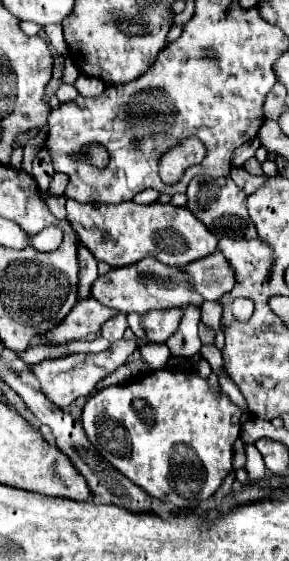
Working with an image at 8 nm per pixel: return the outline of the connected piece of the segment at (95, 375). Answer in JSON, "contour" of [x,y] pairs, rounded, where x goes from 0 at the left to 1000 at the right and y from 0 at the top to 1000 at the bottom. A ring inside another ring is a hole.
{"contour":[[[446,599],[426,602],[398,613],[384,613],[384,624],[349,627],[349,631],[232,631],[218,638],[183,638],[183,642],[149,642],[142,649],[114,652],[121,670],[142,681],[142,695],[149,702],[211,731],[239,727],[246,717],[260,717],[266,709],[308,709],[336,688],[343,677],[356,677],[370,667],[384,667],[391,660],[405,660],[419,649],[439,645],[439,638],[460,631],[460,624],[481,620],[481,606],[474,599]]]}

